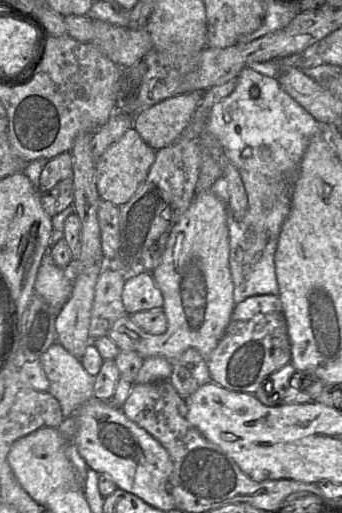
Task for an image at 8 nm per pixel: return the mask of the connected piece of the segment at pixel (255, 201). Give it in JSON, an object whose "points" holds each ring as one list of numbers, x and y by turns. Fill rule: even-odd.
{"points":[[244,68,239,76,233,92,216,103,207,122,207,129,220,142,225,156,238,170,248,199,248,207,244,217,236,221,228,211,228,184,222,176,219,165,203,153,196,193,211,190,227,206,227,227,229,236,229,268,233,280,233,298,238,304,254,295,279,295,275,272,274,256,283,222,290,211,292,186,297,177,299,164,310,139,325,136,325,127,302,108,280,85,277,78,268,77,250,68],[252,86,259,88,258,98,250,94]]}

